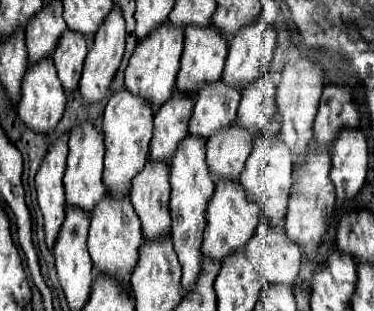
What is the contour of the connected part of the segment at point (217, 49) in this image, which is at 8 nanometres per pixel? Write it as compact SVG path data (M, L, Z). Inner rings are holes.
M187 25L177 89L195 95L203 83L217 81L223 73L227 49L229 41L215 25Z

